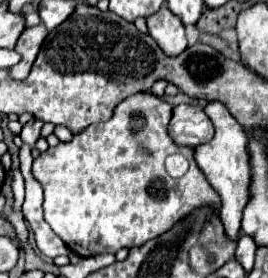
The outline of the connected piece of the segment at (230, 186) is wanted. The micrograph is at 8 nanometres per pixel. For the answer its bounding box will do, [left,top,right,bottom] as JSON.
[196,102,252,240]

